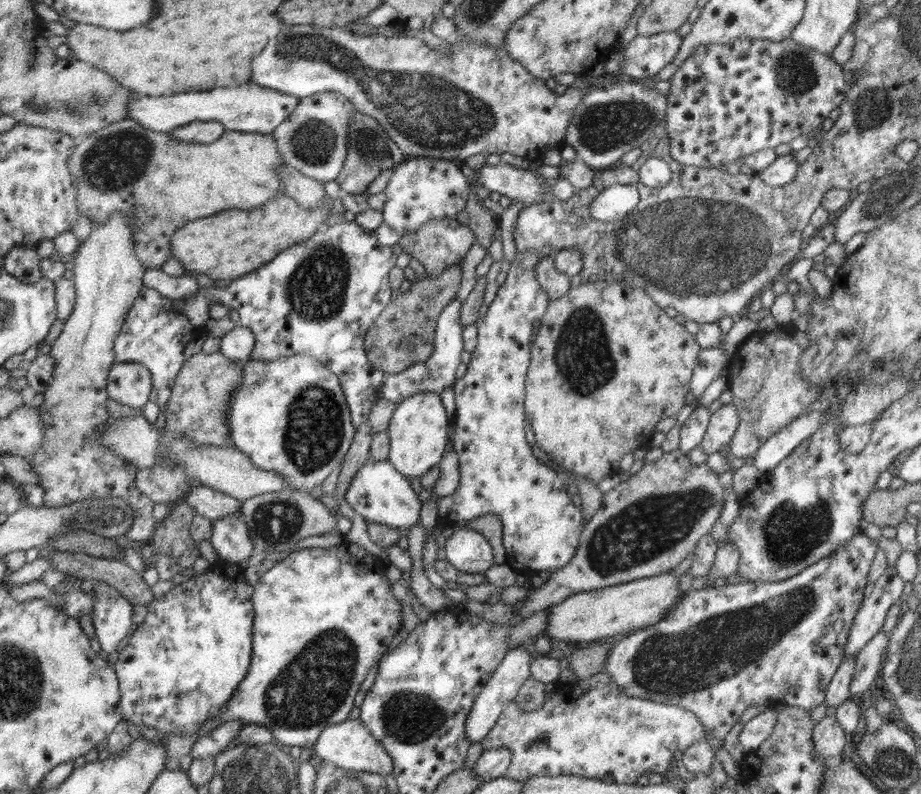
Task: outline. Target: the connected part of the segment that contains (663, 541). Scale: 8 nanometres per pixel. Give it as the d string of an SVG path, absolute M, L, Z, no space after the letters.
M679 448L665 452L655 462L645 460L638 473L603 493L603 503L598 512L583 526L574 557L566 567L553 572L545 585L529 592L526 602L516 607L516 618L528 618L578 592L606 589L608 586L673 572L684 559L693 556L698 540L710 533L712 525L720 518L723 504L724 489L719 475L706 463L695 465Z

